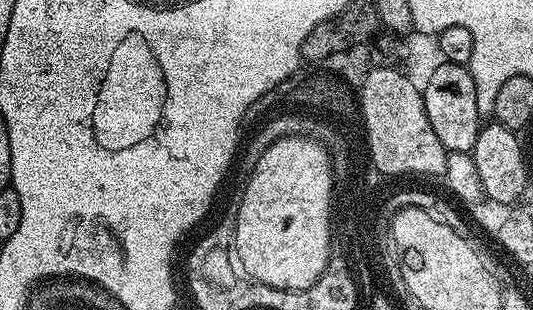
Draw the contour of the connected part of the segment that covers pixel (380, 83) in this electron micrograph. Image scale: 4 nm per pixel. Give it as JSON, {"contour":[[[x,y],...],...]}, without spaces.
{"contour":[[[379,66],[370,76],[364,89],[363,106],[371,133],[371,148],[381,168],[389,172],[408,168],[439,172],[443,168],[443,152],[439,147],[441,138],[437,138],[437,134],[433,134],[433,126],[429,126],[422,91],[414,89],[398,67],[389,72],[385,66]]]}

